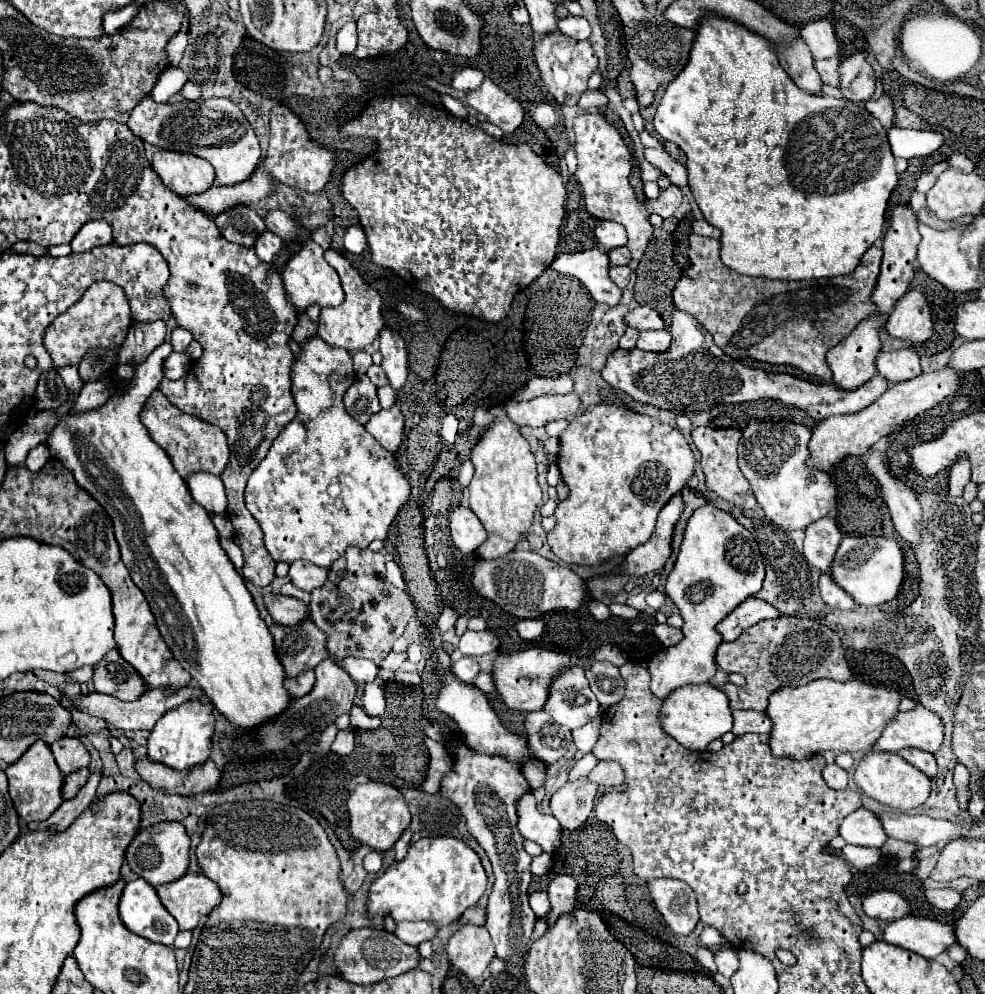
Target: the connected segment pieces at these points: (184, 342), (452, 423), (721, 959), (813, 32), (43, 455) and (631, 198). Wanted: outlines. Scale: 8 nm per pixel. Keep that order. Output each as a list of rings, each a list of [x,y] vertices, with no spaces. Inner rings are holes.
[[[180,327],[174,328],[171,334],[170,342],[173,346],[173,349],[177,352],[185,352],[186,347],[193,340],[192,334]]]
[[[448,414],[446,418],[443,418],[440,426],[442,440],[449,444],[456,442],[456,438],[458,438],[458,434],[456,434],[458,426],[460,426],[460,420],[453,414]]]
[[[724,948],[720,952],[714,954],[714,962],[718,966],[718,972],[724,978],[732,978],[732,974],[738,970],[738,958],[736,958],[736,950],[734,948]]]
[[[816,20],[808,22],[806,26],[800,28],[800,36],[808,44],[814,60],[824,60],[824,58],[834,58],[840,54],[840,46],[834,34],[834,28],[828,20]]]
[[[36,446],[34,450],[30,450],[28,458],[26,458],[26,466],[30,472],[38,472],[46,462],[50,460],[50,452],[46,446]]]
[[[586,112],[580,114],[573,123],[576,144],[574,152],[578,158],[578,172],[576,180],[580,182],[584,190],[584,202],[588,214],[600,220],[612,220],[626,228],[628,232],[628,248],[632,252],[634,264],[640,262],[650,236],[652,236],[652,224],[650,224],[650,212],[646,210],[646,204],[636,198],[634,188],[628,182],[630,170],[632,170],[632,156],[626,148],[620,132],[606,122],[604,114],[600,112]]]

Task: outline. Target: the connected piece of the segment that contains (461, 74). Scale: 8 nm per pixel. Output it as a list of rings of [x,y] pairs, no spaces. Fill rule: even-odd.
[[[462,68],[462,70],[458,70],[454,74],[452,86],[456,90],[462,90],[462,92],[472,92],[472,90],[476,90],[482,84],[482,80],[484,80],[484,74],[480,70],[476,70],[476,68]]]

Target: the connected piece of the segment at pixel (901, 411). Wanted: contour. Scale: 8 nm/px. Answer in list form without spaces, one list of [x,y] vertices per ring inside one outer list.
[[[942,368],[930,374],[920,374],[912,380],[904,380],[888,388],[874,404],[868,408],[846,414],[846,416],[832,416],[826,420],[820,420],[812,432],[810,438],[810,456],[806,466],[812,470],[822,470],[832,474],[834,466],[840,464],[846,456],[862,456],[866,454],[882,436],[888,436],[890,432],[898,430],[904,422],[908,422],[906,414],[922,414],[924,410],[930,410],[932,406],[940,404],[942,400],[954,396],[960,388],[960,374],[952,368]]]

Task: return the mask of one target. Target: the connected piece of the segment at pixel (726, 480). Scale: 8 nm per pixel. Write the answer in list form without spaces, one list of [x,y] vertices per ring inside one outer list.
[[[698,426],[692,430],[692,442],[694,446],[700,450],[702,458],[700,458],[700,464],[702,464],[702,472],[706,476],[706,488],[710,492],[714,492],[716,496],[740,506],[740,508],[756,508],[756,496],[752,494],[752,488],[748,484],[748,480],[744,478],[744,474],[740,472],[738,468],[738,462],[736,462],[736,448],[738,448],[738,442],[742,438],[742,432],[736,430],[736,428],[710,428],[710,426]]]

